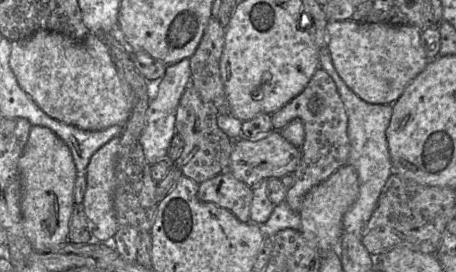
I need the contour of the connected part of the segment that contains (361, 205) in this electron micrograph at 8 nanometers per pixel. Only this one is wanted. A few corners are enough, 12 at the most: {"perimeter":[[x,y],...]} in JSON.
{"perimeter":[[327,47],[320,68],[348,115],[348,164],[359,195],[343,217],[360,240],[393,173],[386,139],[393,107],[358,97]]}

